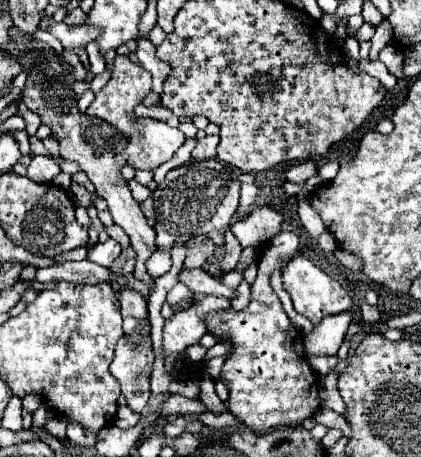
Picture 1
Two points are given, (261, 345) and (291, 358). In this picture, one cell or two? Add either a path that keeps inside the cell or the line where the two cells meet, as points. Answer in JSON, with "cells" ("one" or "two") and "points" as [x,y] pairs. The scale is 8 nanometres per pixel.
{"cells":"one","points":[[277,349]]}

